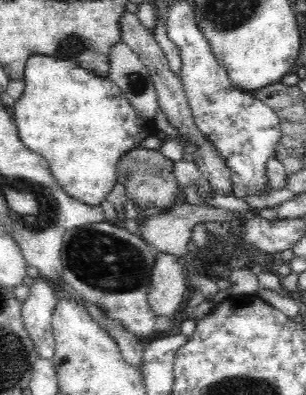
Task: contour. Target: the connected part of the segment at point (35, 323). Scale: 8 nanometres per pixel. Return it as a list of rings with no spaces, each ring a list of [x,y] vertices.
[[[40,277],[34,279],[29,295],[21,304],[25,328],[34,342],[38,357],[45,360],[52,360],[56,350],[51,324],[55,291],[50,283]]]

